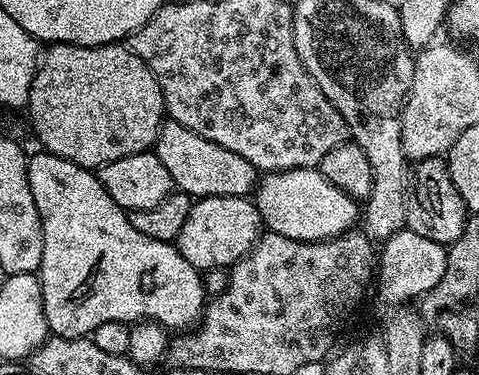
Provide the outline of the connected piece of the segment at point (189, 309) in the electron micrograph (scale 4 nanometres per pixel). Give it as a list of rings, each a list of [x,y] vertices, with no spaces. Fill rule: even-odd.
[[[39,152],[28,157],[28,178],[30,179],[30,191],[34,195],[34,203],[38,207],[38,215],[42,223],[42,235],[44,236],[42,263],[38,270],[38,276],[42,287],[44,314],[46,315],[49,334],[53,337],[88,337],[101,323],[107,321],[122,321],[125,323],[135,323],[143,320],[156,321],[169,331],[187,331],[193,328],[204,316],[204,306],[206,304],[204,279],[201,270],[195,269],[190,263],[186,263],[186,259],[182,259],[182,255],[177,251],[175,244],[150,239],[150,235],[142,235],[142,231],[137,231],[130,223],[128,213],[118,208],[114,203],[114,199],[110,199],[110,195],[106,195],[106,187],[102,187],[99,176],[93,170],[83,169],[78,163],[70,163],[50,152]]]

